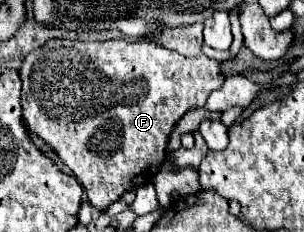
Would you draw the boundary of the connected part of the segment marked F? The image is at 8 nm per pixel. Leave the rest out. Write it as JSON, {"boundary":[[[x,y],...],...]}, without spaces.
{"boundary":[[[50,39],[26,55],[20,77],[24,123],[60,155],[98,211],[104,211],[126,191],[154,179],[166,157],[166,141],[172,127],[188,109],[204,107],[208,93],[222,87],[226,81],[222,75],[222,61],[208,59],[204,53],[184,57],[154,43],[126,43],[124,39]]]}

